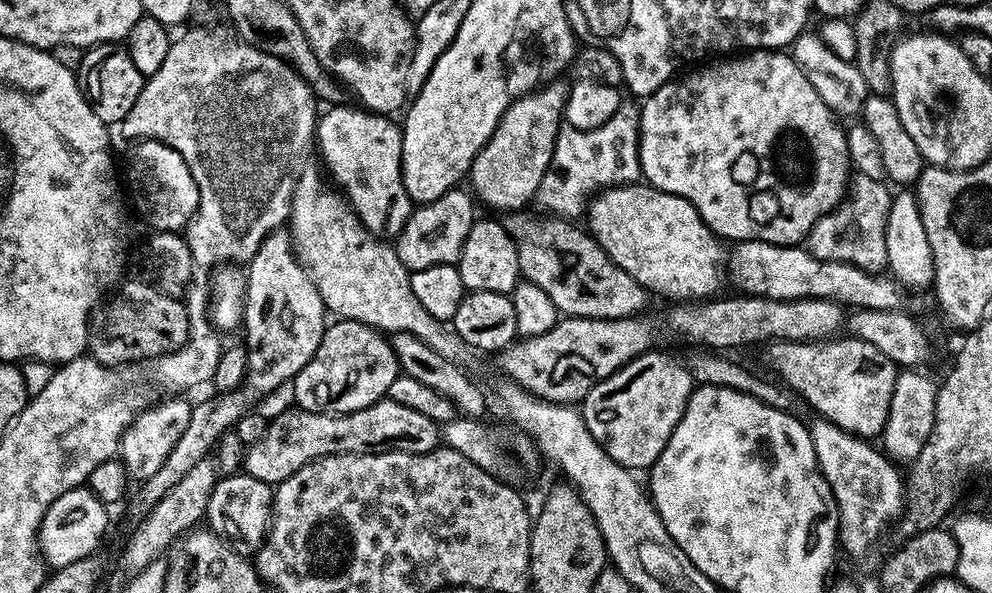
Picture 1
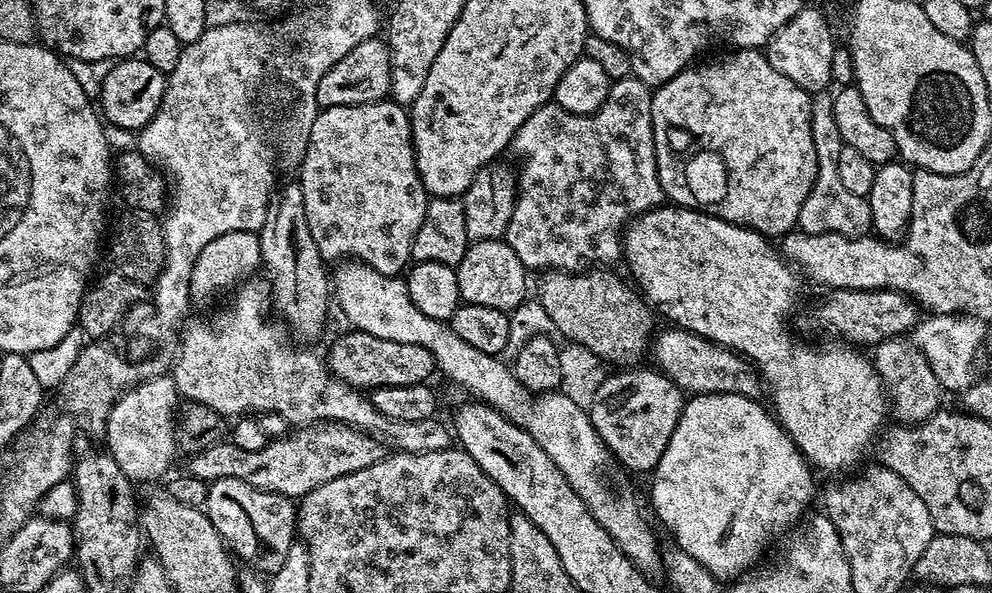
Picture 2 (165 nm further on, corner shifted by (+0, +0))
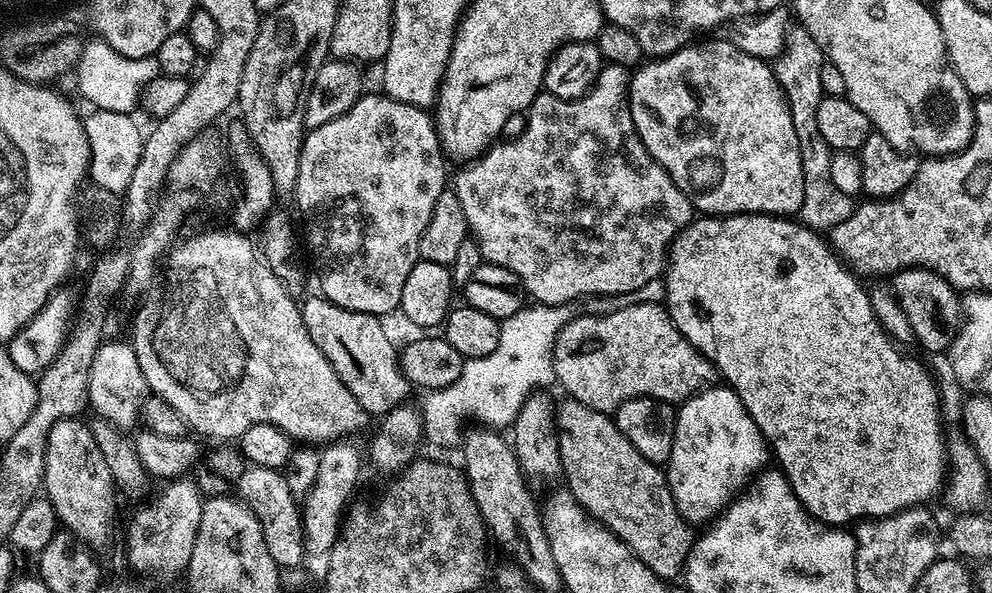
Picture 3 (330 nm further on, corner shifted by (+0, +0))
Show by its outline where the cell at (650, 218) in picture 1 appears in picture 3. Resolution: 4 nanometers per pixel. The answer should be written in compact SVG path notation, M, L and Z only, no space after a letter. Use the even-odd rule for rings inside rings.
M708 214L703 218L693 219L692 223L685 226L672 240L672 246L668 250L666 267L662 273L662 285L664 284L665 296L663 299L666 301L668 316L674 322L674 326L691 342L697 352L700 352L713 364L717 373L722 377L723 383L730 386L732 391L738 394L742 406L746 406L746 410L754 418L758 430L763 434L765 440L768 441L768 447L774 460L780 463L777 464L779 471L784 473L784 476L788 479L788 485L792 487L794 494L802 502L805 510L808 511L815 520L821 520L823 524L831 524L833 526L848 526L848 523L851 525L853 522L860 522L865 518L893 516L894 513L901 512L904 508L927 505L929 503L927 500L930 499L936 491L936 495L941 491L942 485L946 480L946 436L945 433L940 433L940 396L936 393L936 384L932 381L931 374L928 373L918 361L911 360L908 356L903 356L903 354L900 353L903 351L885 334L884 327L878 322L876 312L872 308L871 295L866 291L866 288L864 292L863 286L859 283L863 284L845 267L840 257L832 251L829 241L825 239L821 233L814 232L810 228L805 228L803 224L797 222L795 219L769 216L767 214L733 214L719 218Z

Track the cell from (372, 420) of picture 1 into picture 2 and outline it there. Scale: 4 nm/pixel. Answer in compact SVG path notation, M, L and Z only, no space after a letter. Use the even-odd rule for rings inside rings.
M305 424L292 430L289 436L280 436L277 440L269 439L262 450L238 450L230 442L221 442L206 450L189 455L188 472L203 482L221 480L222 478L238 478L242 482L250 482L250 486L261 488L267 492L276 492L280 496L299 498L310 490L322 486L322 482L334 482L334 478L342 478L342 474L354 474L354 470L366 470L366 466L374 466L374 462L384 459L385 445L370 434L358 430L349 424Z

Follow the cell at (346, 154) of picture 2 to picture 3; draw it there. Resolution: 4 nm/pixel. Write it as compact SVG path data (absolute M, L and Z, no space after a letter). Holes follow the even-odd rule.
M387 94L368 95L361 95L360 101L350 110L346 110L346 114L326 122L326 126L311 129L305 135L298 162L294 201L296 200L297 206L300 207L300 216L304 219L304 236L308 239L308 248L312 251L316 272L320 275L319 295L346 310L365 312L371 316L384 318L387 317L387 312L395 313L399 309L402 286L406 286L406 278L410 278L410 270L414 270L414 266L421 260L422 230L426 230L426 222L430 222L430 214L434 214L434 202L438 202L438 194L442 194L446 190L446 184L444 184L446 157L443 148L440 147L440 139L436 133L433 117L425 109L416 108L406 102L398 102L393 96Z

